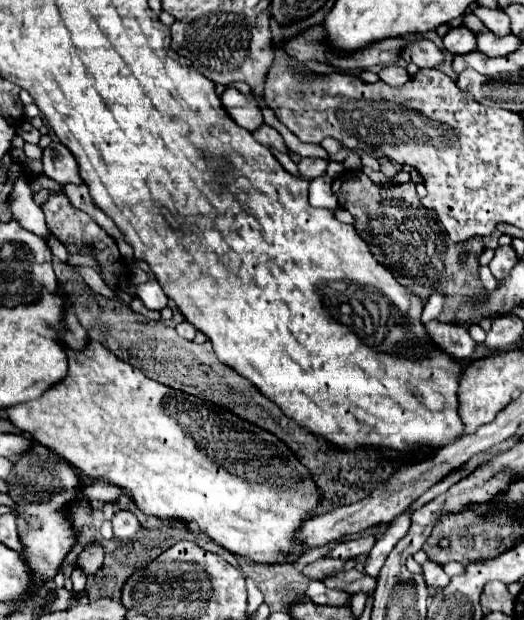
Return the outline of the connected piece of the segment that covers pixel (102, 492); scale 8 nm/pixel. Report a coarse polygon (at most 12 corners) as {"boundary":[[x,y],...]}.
{"boundary":[[99,480],[85,488],[87,498],[101,502],[115,502],[123,488]]}

